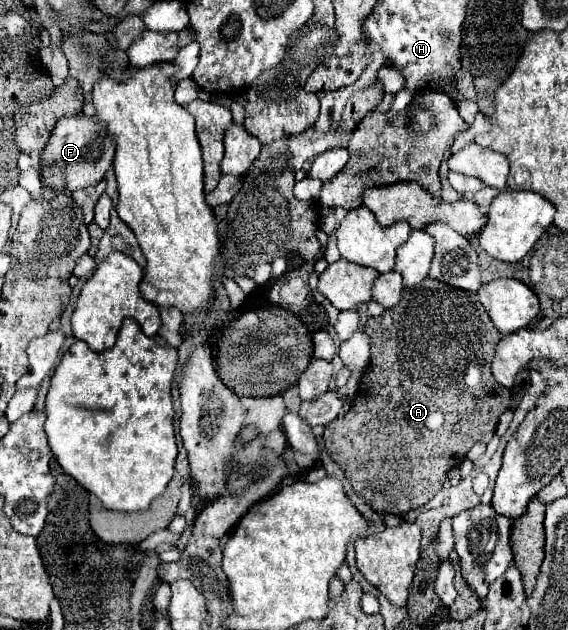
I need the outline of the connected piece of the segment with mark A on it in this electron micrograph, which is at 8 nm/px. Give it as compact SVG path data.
M427 277L425 281L421 281L419 285L415 285L411 289L403 289L401 301L393 309L387 309L383 315L369 317L367 323L363 325L363 331L367 333L367 337L371 341L371 363L369 363L369 367L365 369L365 373L361 377L359 389L357 389L357 393L353 397L353 407L341 419L335 419L325 427L323 441L325 441L325 449L331 455L331 459L337 461L337 465L343 469L345 477L349 479L355 495L359 495L373 511L377 511L381 515L391 513L391 515L403 517L409 511L413 511L417 507L423 507L425 503L429 503L437 495L437 491L441 489L443 481L447 479L447 471L453 469L461 459L467 457L467 453L473 447L473 443L477 443L477 441L487 443L495 435L499 415L511 403L511 391L507 389L507 401L505 401L505 387L497 385L497 381L495 381L495 377L491 373L491 361L493 361L497 341L501 339L501 333L491 323L491 319L489 319L485 307L481 305L477 293L461 291L457 287L445 285L445 283L435 281L431 277Z

